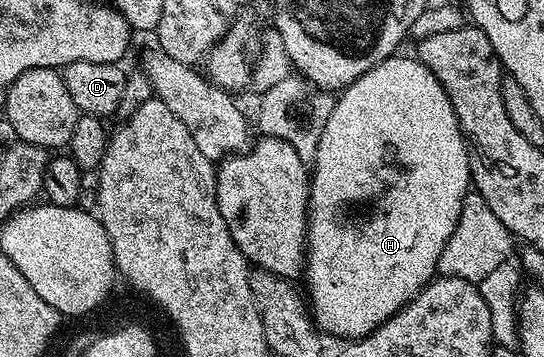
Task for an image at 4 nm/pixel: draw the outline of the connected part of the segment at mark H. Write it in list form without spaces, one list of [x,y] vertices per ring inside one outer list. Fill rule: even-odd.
[[[391,56],[380,63],[379,66],[373,66],[370,71],[364,76],[360,76],[353,82],[352,85],[347,86],[345,90],[337,95],[331,115],[328,116],[327,123],[323,126],[323,130],[319,136],[319,146],[316,148],[315,156],[312,161],[312,169],[310,170],[310,208],[308,211],[308,225],[306,228],[306,265],[304,267],[304,279],[306,278],[306,290],[308,295],[308,309],[314,319],[314,325],[318,327],[323,335],[335,334],[341,340],[357,340],[367,334],[374,333],[378,327],[384,325],[395,312],[401,310],[403,306],[410,303],[410,301],[419,294],[424,287],[435,277],[436,271],[439,269],[439,262],[441,260],[441,253],[449,242],[457,222],[460,220],[462,202],[465,200],[468,191],[472,186],[472,154],[468,149],[468,143],[462,133],[460,124],[456,120],[456,112],[452,108],[452,100],[448,100],[448,96],[444,92],[444,88],[440,84],[440,80],[436,80],[436,76],[432,76],[432,72],[428,72],[428,68],[424,68],[424,64],[419,62],[417,57],[410,56],[410,58],[398,58],[399,56]]]

